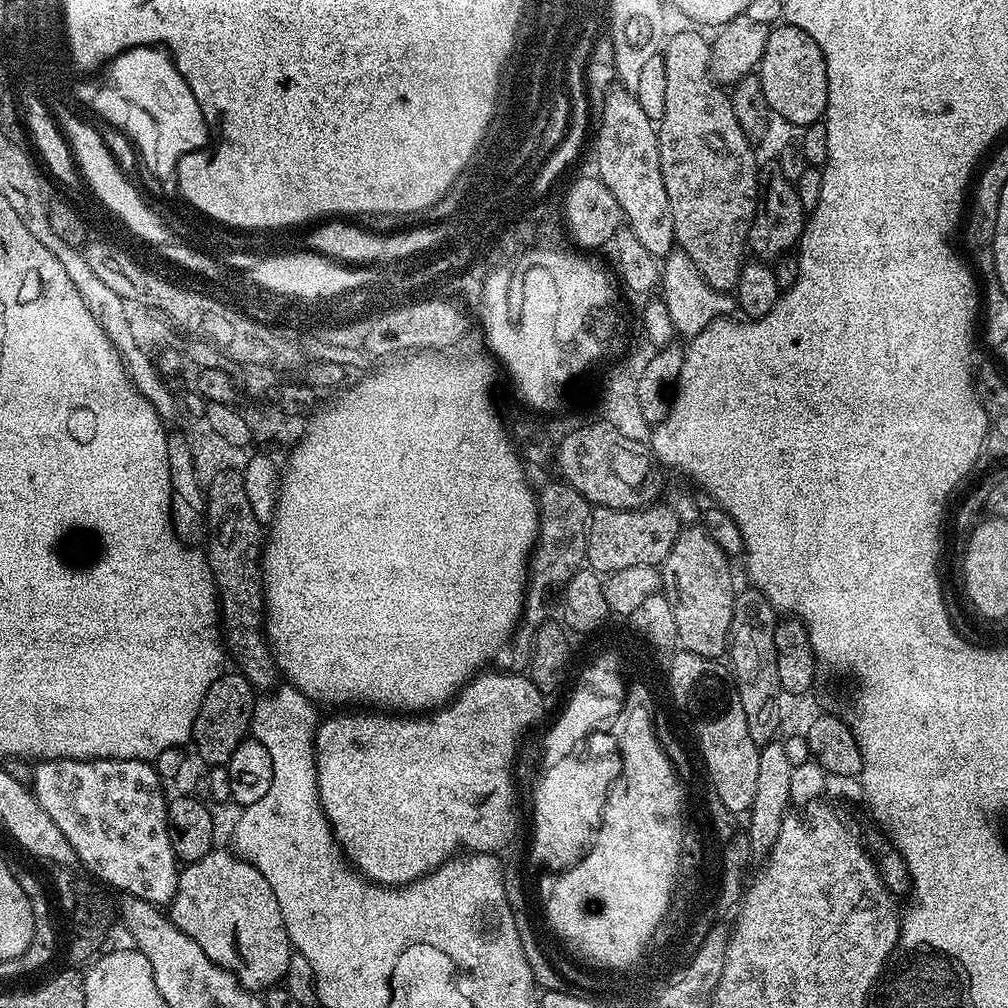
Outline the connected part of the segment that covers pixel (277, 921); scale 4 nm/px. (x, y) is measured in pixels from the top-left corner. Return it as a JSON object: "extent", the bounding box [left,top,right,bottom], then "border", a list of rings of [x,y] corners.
{"extent":[170,850,294,994],"border":[[[232,850],[208,852],[202,859],[191,861],[179,875],[177,893],[170,903],[170,919],[176,923],[178,930],[194,938],[194,942],[206,950],[215,964],[233,972],[243,988],[260,994],[277,987],[288,972],[294,949],[288,938],[278,898],[274,898],[274,890],[270,890],[270,882],[266,882],[264,875],[249,860],[243,860]]]}

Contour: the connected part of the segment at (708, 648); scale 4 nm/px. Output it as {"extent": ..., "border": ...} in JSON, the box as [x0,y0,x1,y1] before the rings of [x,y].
{"extent":[661,529,735,654],"border":[[[681,529],[670,554],[661,565],[664,583],[668,584],[670,598],[674,602],[676,620],[684,642],[702,654],[716,654],[724,644],[724,632],[733,616],[735,604],[730,596],[730,578],[722,554],[716,546],[704,538],[702,532]]]}

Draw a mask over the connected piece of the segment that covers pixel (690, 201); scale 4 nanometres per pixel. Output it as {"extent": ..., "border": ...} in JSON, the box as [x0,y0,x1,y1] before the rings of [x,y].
{"extent":[658,31,758,287],"border":[[[673,31],[667,37],[662,48],[662,55],[666,62],[666,110],[658,121],[658,135],[660,137],[660,165],[662,166],[662,182],[666,182],[666,198],[670,198],[670,214],[672,215],[672,229],[676,235],[678,248],[684,251],[694,262],[698,274],[708,284],[714,283],[716,287],[728,287],[735,280],[746,263],[746,245],[748,242],[748,231],[752,225],[752,219],[756,213],[756,195],[758,194],[758,163],[756,156],[752,153],[753,145],[747,134],[738,126],[738,117],[734,115],[731,95],[718,83],[712,75],[712,45],[709,37],[704,37],[700,32],[676,32]]]}

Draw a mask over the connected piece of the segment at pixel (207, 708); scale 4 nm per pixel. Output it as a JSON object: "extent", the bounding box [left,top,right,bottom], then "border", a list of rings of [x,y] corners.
{"extent":[191,670,258,766],"border":[[[236,670],[225,671],[206,690],[206,698],[202,698],[202,706],[198,706],[198,718],[192,727],[191,743],[194,750],[204,759],[205,765],[224,766],[228,759],[238,750],[238,746],[249,735],[252,726],[252,707],[258,699],[252,684],[244,675]]]}

